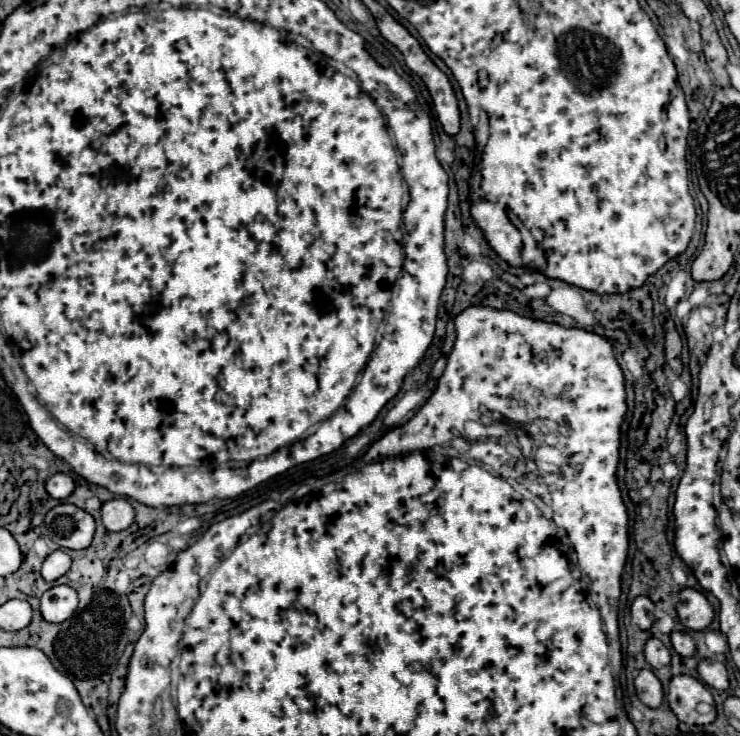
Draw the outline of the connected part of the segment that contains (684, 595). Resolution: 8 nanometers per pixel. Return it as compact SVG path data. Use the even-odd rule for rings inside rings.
M684 589L680 593L680 603L676 605L680 623L692 631L704 631L714 621L714 609L708 599L696 589Z

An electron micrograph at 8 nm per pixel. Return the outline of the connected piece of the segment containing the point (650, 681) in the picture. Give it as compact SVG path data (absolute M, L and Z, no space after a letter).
M642 669L636 677L636 695L646 707L660 707L664 699L664 689L658 677L650 669Z

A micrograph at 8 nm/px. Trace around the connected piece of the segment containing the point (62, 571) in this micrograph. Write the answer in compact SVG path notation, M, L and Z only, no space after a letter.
M58 549L58 551L50 553L44 559L44 563L42 563L42 577L46 581L56 581L58 577L66 575L68 569L70 569L70 557L62 549Z

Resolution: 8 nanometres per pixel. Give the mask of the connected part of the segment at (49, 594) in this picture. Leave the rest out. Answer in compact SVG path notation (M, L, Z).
M68 585L52 587L52 589L48 589L40 597L42 617L46 621L50 621L50 623L62 623L62 621L66 621L74 613L76 607L78 607L78 595Z

